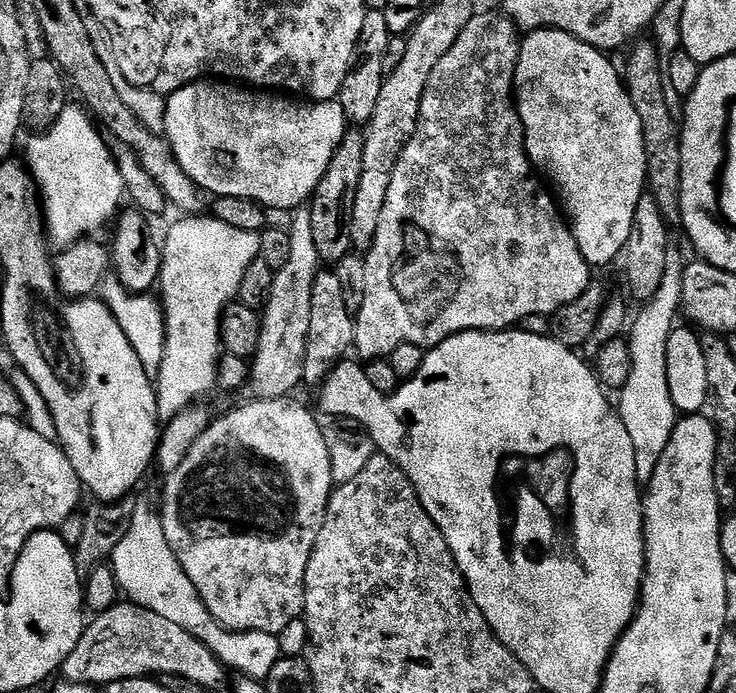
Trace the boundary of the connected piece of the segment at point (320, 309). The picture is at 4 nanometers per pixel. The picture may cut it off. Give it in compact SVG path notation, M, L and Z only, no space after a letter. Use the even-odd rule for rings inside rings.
M322 270L316 275L314 294L310 294L310 334L306 338L303 383L319 386L327 380L336 365L353 351L356 342L356 321L346 308L346 297L342 292L335 271Z

